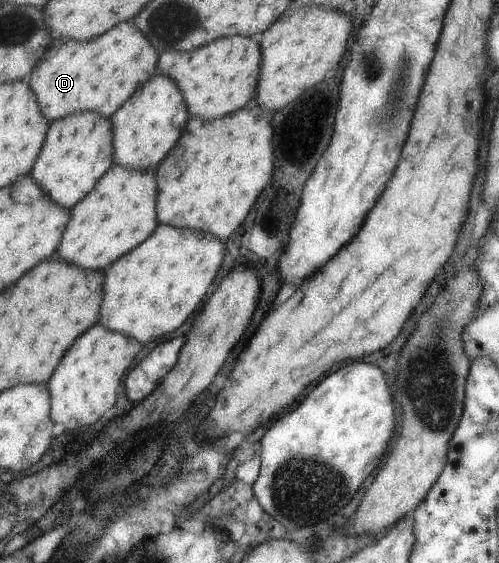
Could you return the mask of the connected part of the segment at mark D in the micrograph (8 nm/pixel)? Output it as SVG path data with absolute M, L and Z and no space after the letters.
M131 23L111 27L87 41L55 39L31 71L29 87L37 97L39 109L47 121L59 119L73 111L93 111L111 117L145 80L153 75L157 51Z

